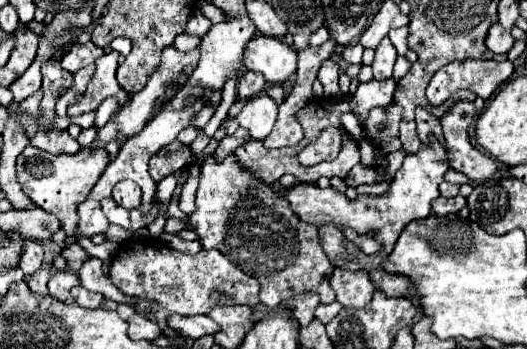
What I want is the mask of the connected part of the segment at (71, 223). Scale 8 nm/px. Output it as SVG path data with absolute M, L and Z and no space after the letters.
M26 147L22 155L16 161L16 175L22 191L44 211L56 215L64 223L64 231L67 236L75 237L86 252L92 257L102 261L111 260L118 252L120 246L112 241L105 241L102 244L94 244L91 239L79 236L75 233L78 223L78 205L86 201L88 193L104 173L106 165L110 163L108 151L104 147L86 147L80 149L74 155L50 155L46 151L38 151L36 147Z

